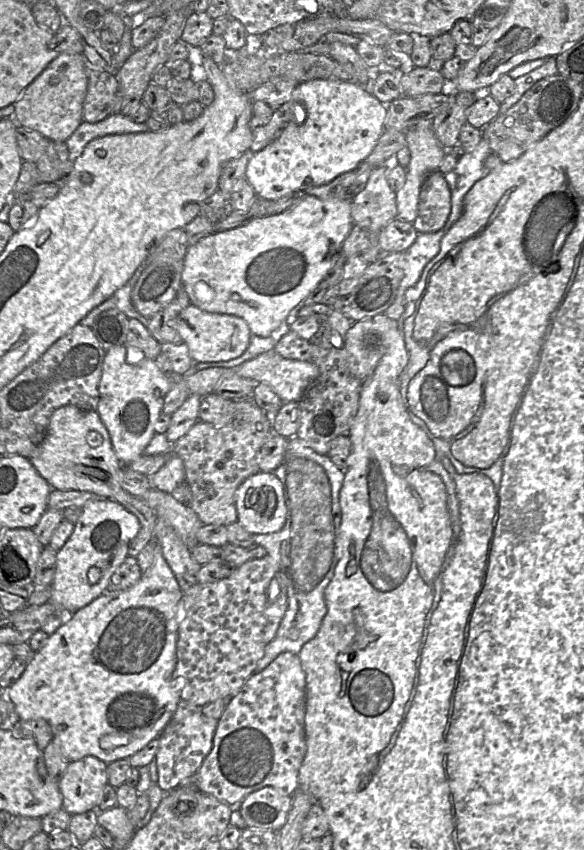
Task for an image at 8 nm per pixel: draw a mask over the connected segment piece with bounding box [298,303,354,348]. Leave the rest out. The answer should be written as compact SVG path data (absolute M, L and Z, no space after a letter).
M324 303L304 306L298 309L298 315L317 319L319 330L316 333L316 344L323 348L342 348L346 333L354 323Z

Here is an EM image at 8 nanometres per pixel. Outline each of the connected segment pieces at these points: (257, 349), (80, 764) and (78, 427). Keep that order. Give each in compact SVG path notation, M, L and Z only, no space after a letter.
M284 329L277 333L273 333L268 337L256 336L251 333L246 350L238 357L232 358L230 360L215 361L215 362L194 362L193 361L192 366L185 374L191 375L199 370L212 368L212 367L230 368L230 367L240 365L243 362L253 359L268 350L272 350L276 345L276 343L278 342L278 340L280 339L280 337L286 331L290 331L290 330Z
M86 756L70 762L64 776L59 780L63 798L62 808L70 815L97 810L103 789L108 784L105 762Z
M65 405L57 408L50 416L49 425L47 428L46 435L42 441L42 443L39 445L39 447L35 451L35 455L33 455L29 461L34 466L34 468L37 470L37 472L50 484L52 488L55 488L55 490L65 491L65 490L79 490L79 491L86 491L93 493L97 496L100 496L102 498L111 499L120 505L122 505L125 509L127 509L129 512L133 513L139 520L141 527L144 528L146 531L150 531L152 533L152 540L153 540L153 530L155 526L156 521L156 514L153 512L153 510L145 503L145 501L141 497L135 497L128 492L126 492L123 487L119 483L119 472L121 469L121 463L119 459L116 456L116 453L114 451L111 438L109 435L109 432L107 428L105 427L104 423L102 422L99 414L97 411L94 410L82 410L76 406L73 405Z

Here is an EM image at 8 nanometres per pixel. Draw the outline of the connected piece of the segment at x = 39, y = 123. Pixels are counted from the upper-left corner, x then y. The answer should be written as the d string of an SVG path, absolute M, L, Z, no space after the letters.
M59 53L14 103L17 124L52 141L66 141L83 121L87 93L86 61L82 54Z

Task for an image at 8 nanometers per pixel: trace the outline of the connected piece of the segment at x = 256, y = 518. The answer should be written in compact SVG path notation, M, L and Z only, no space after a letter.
M259 471L245 479L235 491L237 521L251 534L279 531L285 524L287 509L283 486L273 472Z

